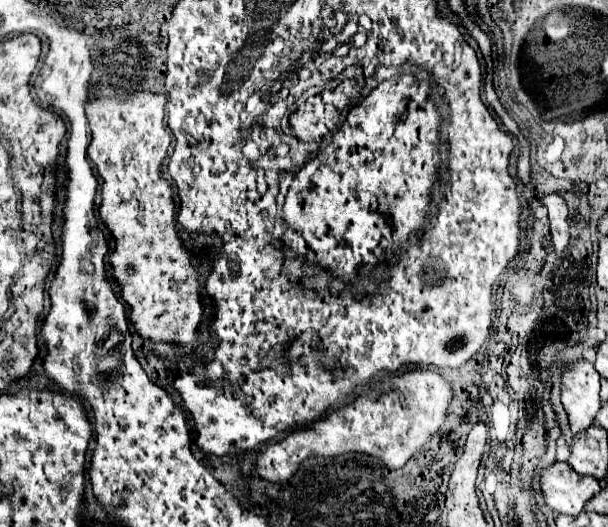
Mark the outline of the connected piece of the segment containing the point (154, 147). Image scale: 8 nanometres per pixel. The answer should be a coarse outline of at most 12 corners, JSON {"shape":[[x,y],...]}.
{"shape":[[166,96],[90,98],[88,156],[136,332],[196,340],[198,262],[162,176]]}

